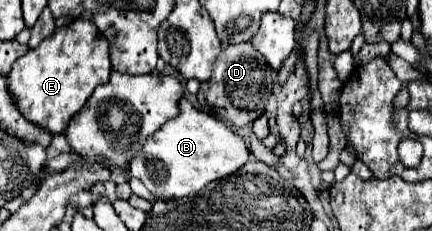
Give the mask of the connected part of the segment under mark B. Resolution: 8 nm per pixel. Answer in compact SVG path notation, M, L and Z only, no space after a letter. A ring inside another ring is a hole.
M184 98L180 102L180 114L154 132L142 146L142 152L130 162L130 176L142 180L156 198L182 198L200 192L214 180L234 174L250 160L250 154L242 136L230 130L222 120L196 110ZM148 160L162 164L158 174L150 174Z

